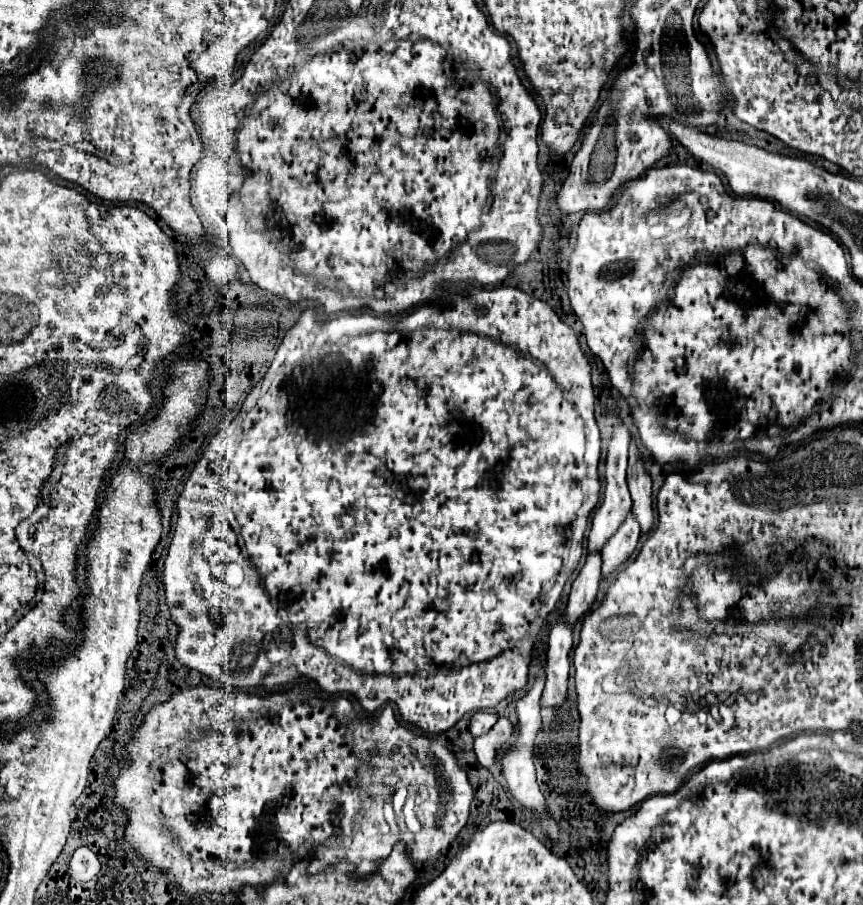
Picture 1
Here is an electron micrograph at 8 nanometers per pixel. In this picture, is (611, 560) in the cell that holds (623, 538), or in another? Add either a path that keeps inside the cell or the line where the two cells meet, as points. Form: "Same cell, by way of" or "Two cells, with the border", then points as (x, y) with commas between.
Same cell, by way of (615, 548)

